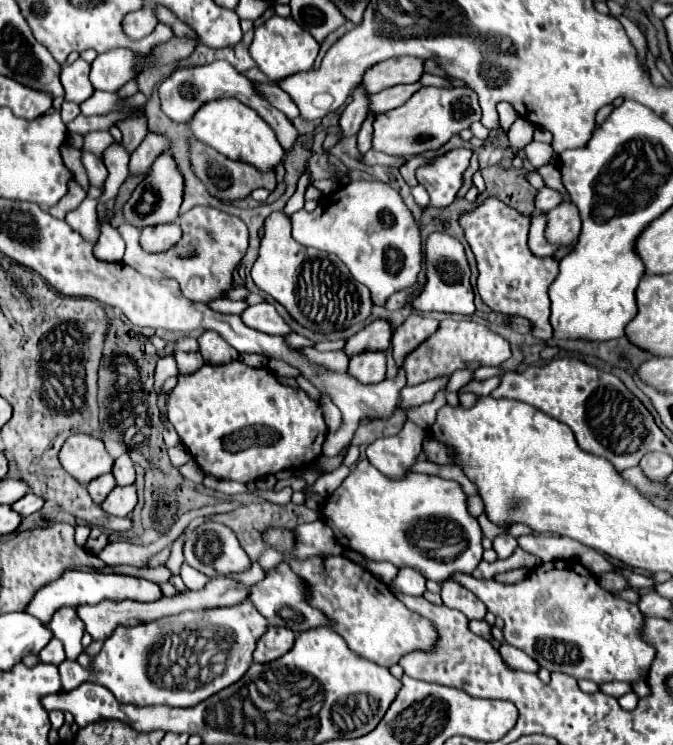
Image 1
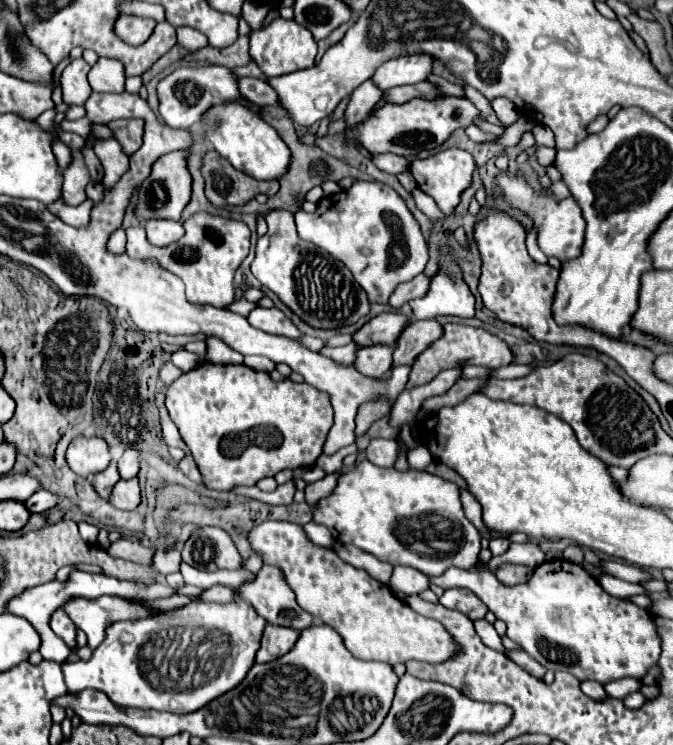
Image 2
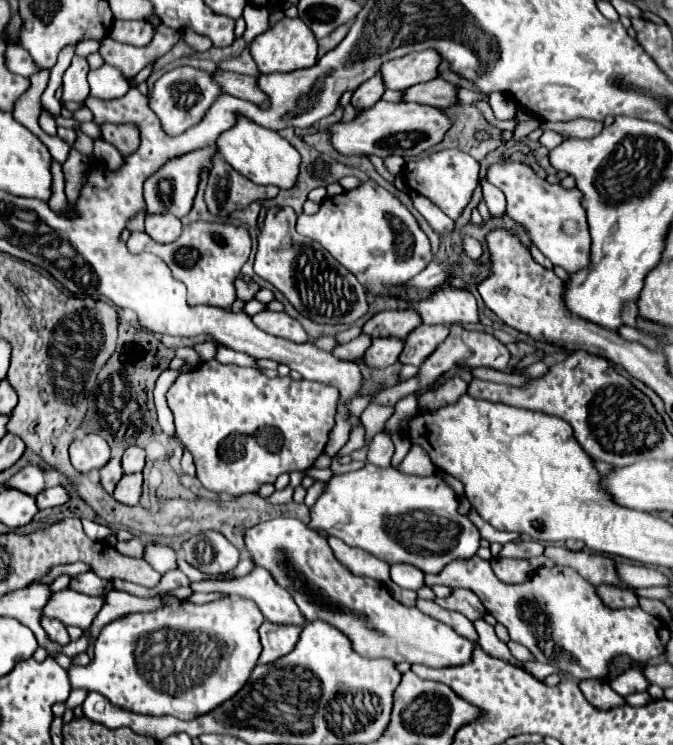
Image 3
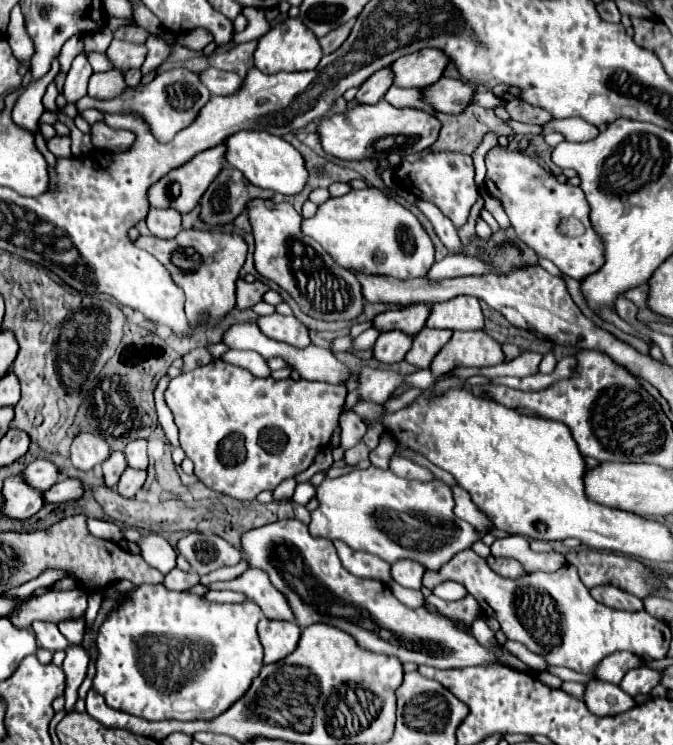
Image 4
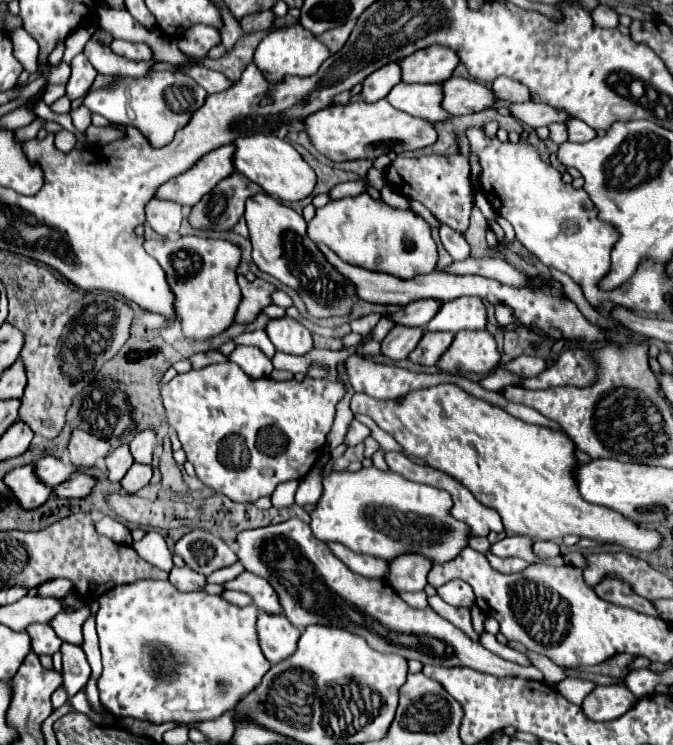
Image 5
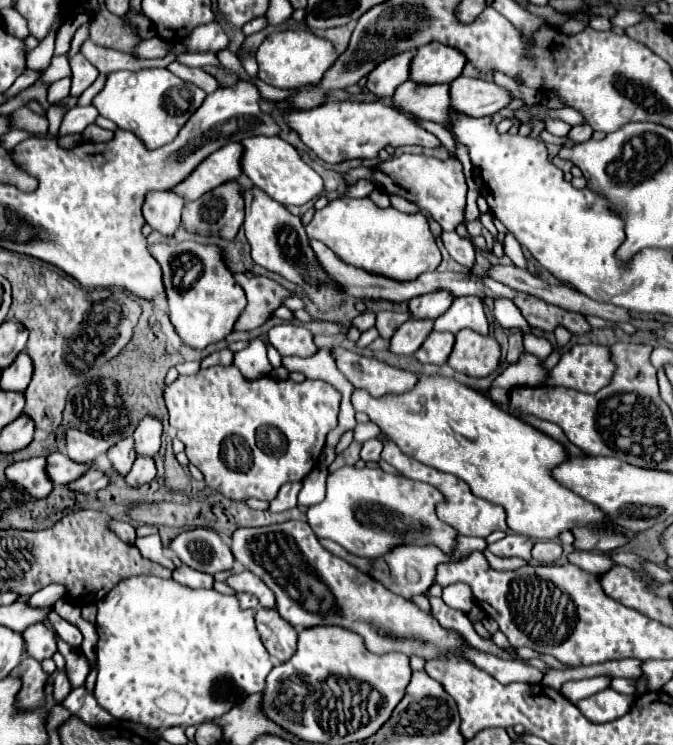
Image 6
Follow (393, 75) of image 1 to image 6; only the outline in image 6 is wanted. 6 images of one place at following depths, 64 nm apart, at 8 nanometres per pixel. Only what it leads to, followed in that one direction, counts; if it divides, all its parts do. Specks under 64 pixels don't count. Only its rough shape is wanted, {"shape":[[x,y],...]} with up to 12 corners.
{"shape":[[440,42],[418,48],[410,62],[416,84],[448,84],[464,54]]}

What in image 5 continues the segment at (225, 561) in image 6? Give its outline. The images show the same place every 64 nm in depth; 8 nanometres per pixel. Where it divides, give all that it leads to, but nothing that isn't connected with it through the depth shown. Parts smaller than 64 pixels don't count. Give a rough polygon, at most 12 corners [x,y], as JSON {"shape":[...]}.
{"shape":[[192,530],[174,552],[204,576],[238,562],[222,538]]}

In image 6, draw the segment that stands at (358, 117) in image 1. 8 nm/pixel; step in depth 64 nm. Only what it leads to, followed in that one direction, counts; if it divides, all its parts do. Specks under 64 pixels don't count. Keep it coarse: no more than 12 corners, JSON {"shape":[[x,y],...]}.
{"shape":[[412,52],[384,60],[366,78],[366,90],[390,98],[408,80]]}

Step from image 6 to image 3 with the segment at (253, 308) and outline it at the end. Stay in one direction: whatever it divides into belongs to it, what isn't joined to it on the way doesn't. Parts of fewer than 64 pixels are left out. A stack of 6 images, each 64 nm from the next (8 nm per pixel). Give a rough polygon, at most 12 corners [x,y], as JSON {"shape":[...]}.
{"shape":[[236,280],[236,294],[242,302],[260,290],[256,282]]}

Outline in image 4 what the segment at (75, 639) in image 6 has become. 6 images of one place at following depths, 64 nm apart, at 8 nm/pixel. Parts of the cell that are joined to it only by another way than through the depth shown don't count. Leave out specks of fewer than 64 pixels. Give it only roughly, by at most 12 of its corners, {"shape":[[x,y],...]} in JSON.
{"shape":[[60,622],[58,628],[70,644],[80,644],[84,636],[84,622]]}

